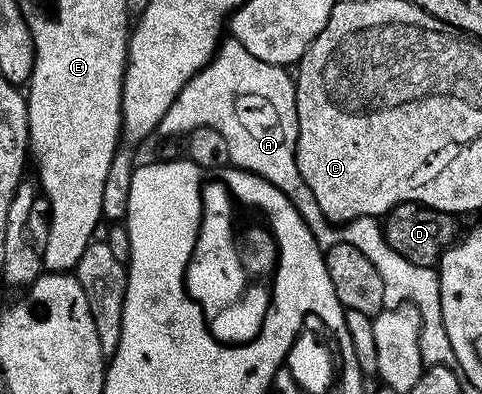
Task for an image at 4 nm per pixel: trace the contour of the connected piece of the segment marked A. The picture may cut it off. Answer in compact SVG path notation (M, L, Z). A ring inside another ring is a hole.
M224 39L211 63L196 72L187 81L185 88L181 88L177 100L173 100L169 112L165 112L158 133L163 136L186 136L202 126L217 128L217 132L225 136L225 144L229 144L229 156L242 169L269 180L269 184L281 188L281 192L289 196L305 224L315 233L320 247L344 242L353 244L353 248L361 248L361 253L372 262L373 268L381 272L381 280L385 280L384 309L413 303L421 312L421 356L424 365L447 367L462 377L461 366L457 364L457 356L453 353L449 336L445 335L444 321L441 319L438 273L432 267L411 264L393 252L383 235L379 218L358 218L339 225L328 222L317 200L313 198L309 184L301 180L295 159L299 135L295 84L294 77L286 67L257 60L245 51L245 46L239 41Z

